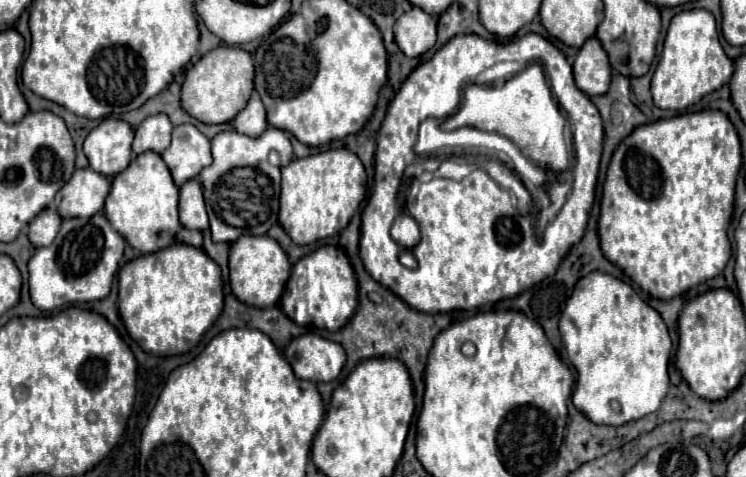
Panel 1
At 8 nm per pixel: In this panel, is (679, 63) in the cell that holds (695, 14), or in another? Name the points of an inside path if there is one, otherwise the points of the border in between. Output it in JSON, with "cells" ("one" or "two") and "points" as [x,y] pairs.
{"cells":"one","points":[[687,43]]}

